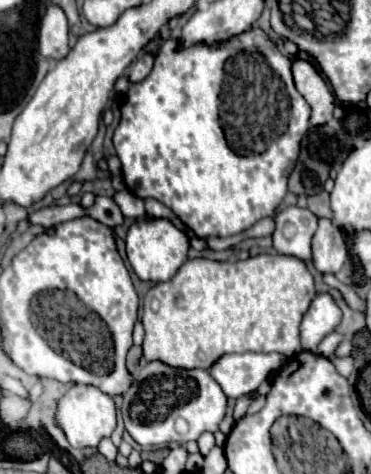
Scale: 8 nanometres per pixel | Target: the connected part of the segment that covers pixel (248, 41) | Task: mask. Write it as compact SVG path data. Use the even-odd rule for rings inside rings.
M250 28L228 42L220 42L220 46L204 46L204 42L200 42L200 46L176 50L178 42L178 38L170 36L160 46L150 76L140 84L132 84L120 104L120 124L114 130L114 148L122 162L122 178L134 196L154 198L166 204L200 238L234 236L252 228L258 220L272 216L286 196L290 168L296 164L300 140L310 126L310 106L294 86L292 60L280 54L260 28ZM266 62L284 82L286 94L280 84L260 84L264 80L258 76L264 76L268 70L268 66L264 66ZM264 88L274 88L274 100L266 100L264 94L260 94Z

